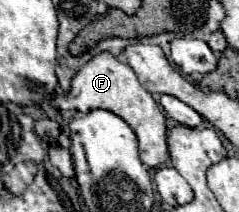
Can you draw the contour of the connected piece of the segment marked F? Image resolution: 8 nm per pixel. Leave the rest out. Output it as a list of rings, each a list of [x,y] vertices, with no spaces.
[[[101,52],[101,54],[93,56],[87,64],[83,64],[81,70],[73,78],[71,94],[65,94],[63,98],[55,96],[51,100],[51,104],[59,110],[75,108],[83,114],[91,112],[91,110],[97,110],[97,108],[109,110],[109,112],[117,114],[119,118],[123,118],[131,126],[131,130],[137,134],[139,156],[141,156],[143,164],[147,164],[151,168],[157,168],[157,166],[161,166],[169,160],[165,114],[161,112],[157,102],[151,98],[151,94],[139,84],[135,72],[127,64],[119,62],[109,52]]]

